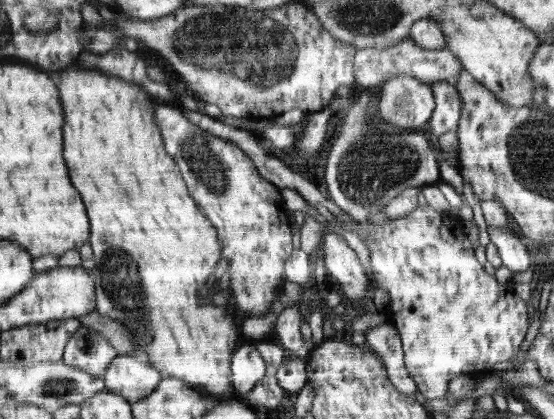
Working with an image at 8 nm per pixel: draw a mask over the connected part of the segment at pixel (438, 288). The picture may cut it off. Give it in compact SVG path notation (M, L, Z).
M119 43L103 56L91 56L91 64L101 72L107 70L107 74L147 86L157 100L180 108L190 122L213 136L239 142L239 146L243 146L243 150L255 158L255 166L259 166L259 170L263 170L263 174L267 174L267 178L271 178L279 189L295 189L313 208L321 205L350 229L357 230L359 238L370 250L371 267L367 272L374 288L382 288L389 293L385 312L390 315L391 323L402 340L405 367L415 380L417 390L429 401L433 398L445 399L453 378L465 374L481 375L490 371L495 364L509 361L517 355L529 324L527 302L509 292L509 288L499 283L495 275L483 270L475 257L475 248L463 233L459 218L418 204L417 209L404 218L390 220L382 226L356 221L333 201L326 199L315 184L280 161L275 152L266 152L255 134L224 125L221 119L204 114L202 110L184 108L167 82L158 83L148 78L141 53L130 52Z

